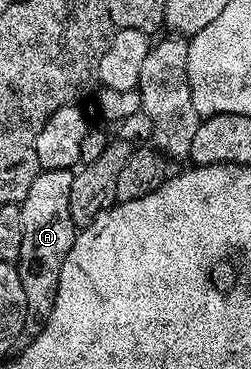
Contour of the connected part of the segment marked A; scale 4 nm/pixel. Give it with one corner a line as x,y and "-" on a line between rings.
42,169
32,179
28,195
20,202
22,210
22,238
20,255
16,262
20,283
24,283
26,311
31,318
45,319
54,306
54,290
58,287
60,267
76,236
76,226
70,210
70,192
74,169

